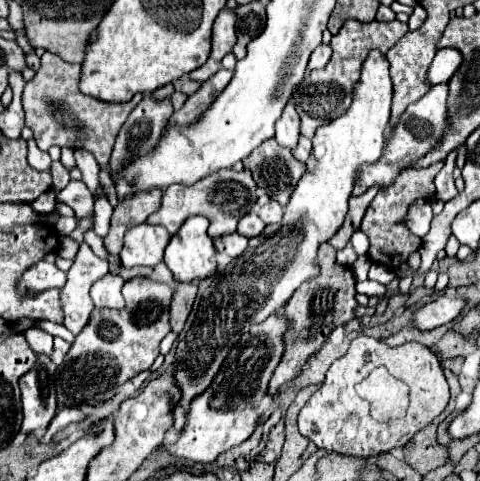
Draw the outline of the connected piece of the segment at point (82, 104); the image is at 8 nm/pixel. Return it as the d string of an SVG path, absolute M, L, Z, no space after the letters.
M43 53L41 67L37 69L35 77L25 85L21 99L25 109L25 126L33 131L33 139L37 141L37 147L41 151L47 151L51 145L85 149L93 153L99 165L107 165L119 129L123 127L129 113L135 109L135 105L141 101L143 95L137 93L129 103L121 105L99 103L89 95L81 95L79 75L81 65L69 65L53 53Z

